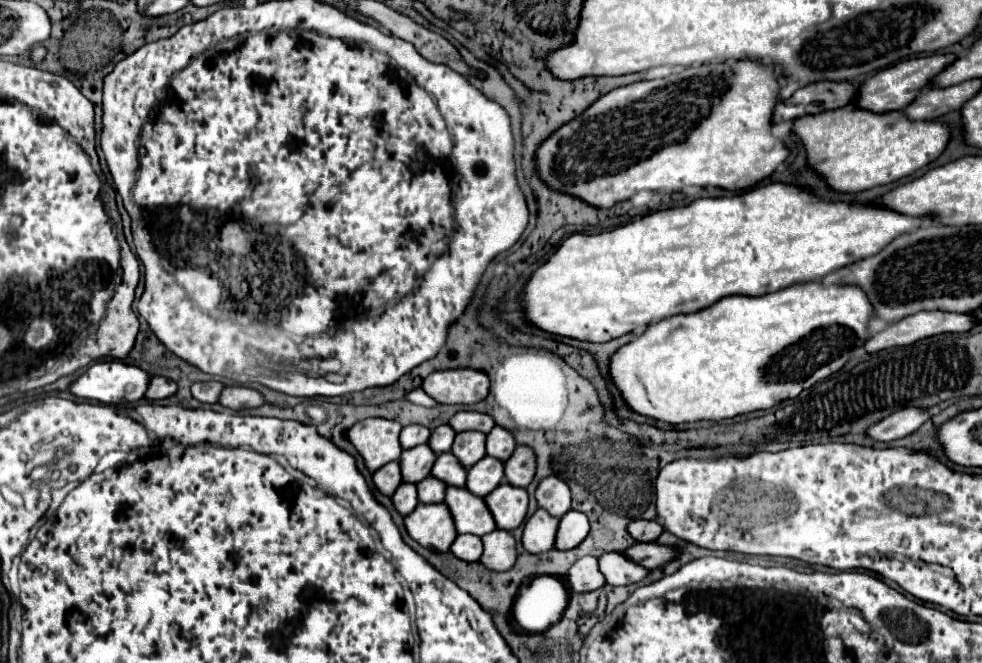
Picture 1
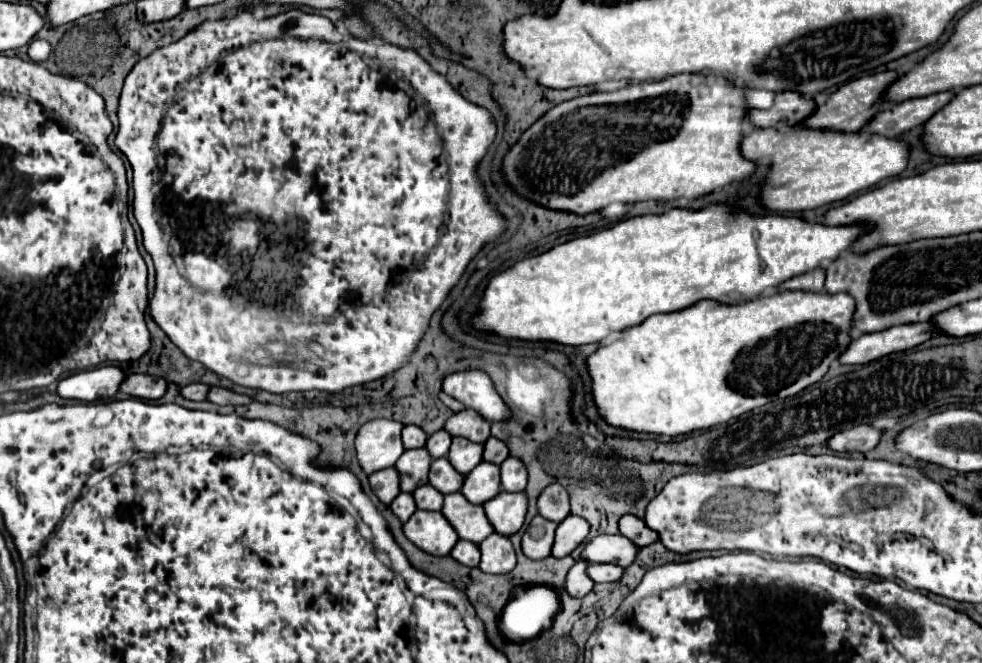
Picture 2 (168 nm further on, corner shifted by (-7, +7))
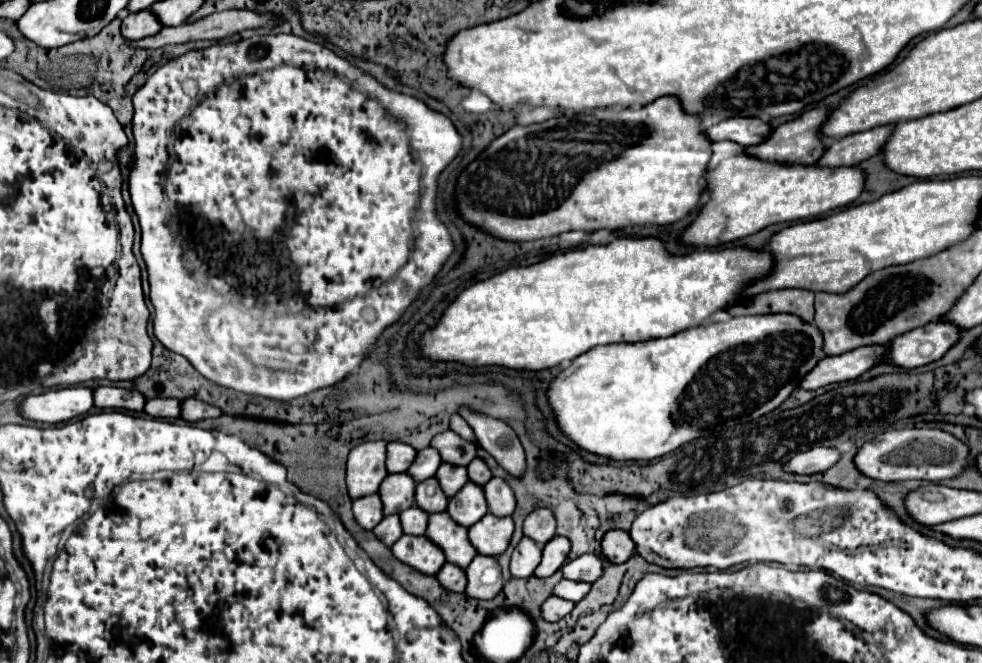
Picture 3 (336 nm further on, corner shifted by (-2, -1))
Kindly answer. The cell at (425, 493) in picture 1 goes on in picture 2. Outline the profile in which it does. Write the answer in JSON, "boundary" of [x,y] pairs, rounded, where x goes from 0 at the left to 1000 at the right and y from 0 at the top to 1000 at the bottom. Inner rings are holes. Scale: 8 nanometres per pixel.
{"boundary":[[[437,730],[425,736],[421,742],[421,751],[423,751],[423,763],[425,769],[447,769],[451,763],[451,745],[449,742],[443,742],[443,736],[439,736]]]}

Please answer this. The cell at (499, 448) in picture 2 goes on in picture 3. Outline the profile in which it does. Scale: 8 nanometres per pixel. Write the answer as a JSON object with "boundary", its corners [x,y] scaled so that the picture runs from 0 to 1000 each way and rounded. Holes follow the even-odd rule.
{"boundary":[[[485,691],[483,697],[477,700],[477,718],[485,730],[495,730],[501,721],[501,712],[499,712],[499,706],[497,706],[493,691]]]}

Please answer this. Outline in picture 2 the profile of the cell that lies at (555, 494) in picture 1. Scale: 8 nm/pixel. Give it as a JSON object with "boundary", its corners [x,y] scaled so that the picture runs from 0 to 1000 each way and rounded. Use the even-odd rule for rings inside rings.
{"boundary":[[[561,730],[547,754],[547,772],[561,787],[573,787],[579,778],[579,751],[571,730]]]}

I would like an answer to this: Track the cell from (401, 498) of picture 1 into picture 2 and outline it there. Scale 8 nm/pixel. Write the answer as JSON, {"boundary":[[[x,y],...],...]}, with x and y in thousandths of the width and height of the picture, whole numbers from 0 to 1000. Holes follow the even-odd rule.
{"boundary":[[[406,745],[406,748],[398,757],[396,766],[400,769],[400,775],[402,775],[408,787],[414,787],[414,784],[419,781],[419,775],[423,772],[423,757],[419,754],[419,745]]]}

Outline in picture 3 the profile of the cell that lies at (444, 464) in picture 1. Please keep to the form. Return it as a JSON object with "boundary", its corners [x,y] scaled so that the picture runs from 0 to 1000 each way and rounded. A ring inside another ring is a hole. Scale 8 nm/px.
{"boundary":[[[440,718],[436,724],[430,724],[424,733],[424,763],[428,763],[434,772],[450,772],[456,760],[454,745],[450,742],[446,724]]]}

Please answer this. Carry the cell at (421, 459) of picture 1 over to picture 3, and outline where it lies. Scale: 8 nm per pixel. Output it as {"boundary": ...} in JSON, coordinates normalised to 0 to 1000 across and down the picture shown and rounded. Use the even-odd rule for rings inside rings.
{"boundary":[[[415,712],[395,715],[387,730],[387,751],[391,760],[391,775],[405,775],[422,760],[424,724]]]}

